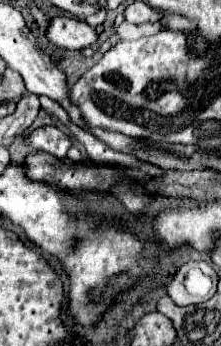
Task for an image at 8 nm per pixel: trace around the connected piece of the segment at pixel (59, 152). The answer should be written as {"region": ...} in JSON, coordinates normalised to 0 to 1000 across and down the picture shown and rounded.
{"region":[[[204,361],[204,367],[158,373],[140,390],[122,390],[113,419],[140,425],[149,436],[204,436],[204,442],[231,442],[231,448],[285,460],[303,448],[303,436],[321,431],[330,402],[267,367]]]}

